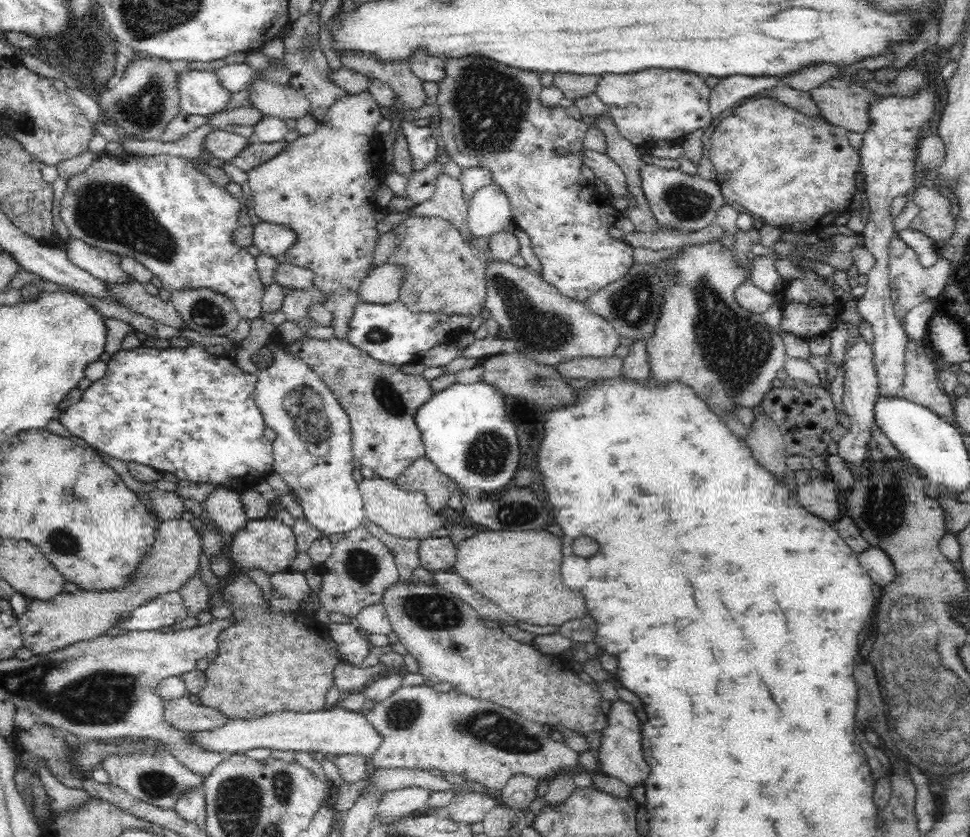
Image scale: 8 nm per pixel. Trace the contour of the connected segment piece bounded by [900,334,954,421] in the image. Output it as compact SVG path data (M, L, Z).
M907 334L906 337L908 337L908 344L906 344L906 350L904 350L904 380L902 380L903 384L900 390L900 396L904 397L910 402L915 402L920 406L925 406L926 408L929 408L932 412L940 415L940 417L952 421L954 415L953 396L946 394L946 392L944 392L944 390L942 390L940 386L940 382L937 377L939 362L930 352L928 345L922 347L918 345L917 342L912 342L911 340L909 340L909 336L907 336Z

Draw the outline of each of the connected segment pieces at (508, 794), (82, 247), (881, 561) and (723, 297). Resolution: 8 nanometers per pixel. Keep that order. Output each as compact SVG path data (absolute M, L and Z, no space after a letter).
M516 774L500 789L500 800L507 807L522 811L536 798L536 790L538 779L527 774Z
M73 236L68 239L68 242L64 251L76 266L108 285L124 285L129 282L128 275L120 266L118 255L94 248Z
M868 548L857 554L860 567L880 588L888 587L895 578L895 568L890 556L881 548Z
M720 240L708 244L692 244L678 248L678 256L666 261L672 272L664 274L664 304L662 314L656 322L652 338L645 341L652 381L657 386L667 386L670 382L691 388L697 397L720 417L736 414L738 406L760 407L766 393L773 388L772 380L783 367L787 356L782 338L770 331L760 315L742 308L734 298L735 290L749 280L750 271L741 268L733 259L731 248L724 248Z

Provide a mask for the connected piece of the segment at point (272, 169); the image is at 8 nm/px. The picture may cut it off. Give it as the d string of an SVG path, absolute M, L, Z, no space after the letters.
M364 90L358 92L358 94L349 94L342 96L342 98L336 98L336 102L330 108L328 112L324 115L324 118L319 121L316 130L312 134L307 134L308 136L300 136L294 142L287 144L287 148L275 158L268 160L264 164L257 166L254 170L251 170L248 175L248 184L251 190L251 196L253 197L254 203L252 203L255 214L260 221L267 223L274 223L284 225L296 233L296 242L292 244L292 248L286 250L286 262L299 266L308 268L314 271L315 286L313 294L320 297L327 297L329 294L340 292L340 290L350 290L354 294L357 294L362 286L362 280L367 277L374 266L371 266L371 260L373 257L373 252L375 251L376 244L378 242L378 236L380 234L376 230L376 224L378 223L374 219L374 212L380 210L378 203L376 203L375 192L382 184L382 169L385 166L383 155L383 147L381 146L381 136L376 131L376 126L382 118L380 113L380 107L376 104L374 97L369 93L369 90Z

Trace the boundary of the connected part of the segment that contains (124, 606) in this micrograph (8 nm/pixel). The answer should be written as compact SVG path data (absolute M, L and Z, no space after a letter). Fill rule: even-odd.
M183 518L160 522L153 548L141 561L139 570L132 574L127 586L105 592L78 589L75 593L57 594L49 601L29 600L26 611L17 618L23 646L32 650L34 655L43 655L84 639L98 638L108 629L118 626L130 611L154 597L177 591L199 570L203 548L196 524Z

